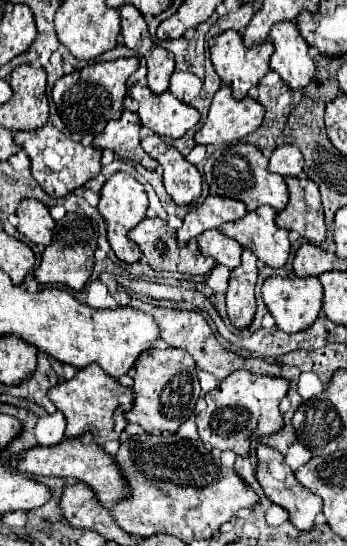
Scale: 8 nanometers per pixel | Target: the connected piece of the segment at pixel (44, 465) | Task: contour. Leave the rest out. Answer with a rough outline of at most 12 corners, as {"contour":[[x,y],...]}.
{"contour":[[90,433],[20,459],[30,475],[74,477],[104,507],[126,497],[114,457]]}

